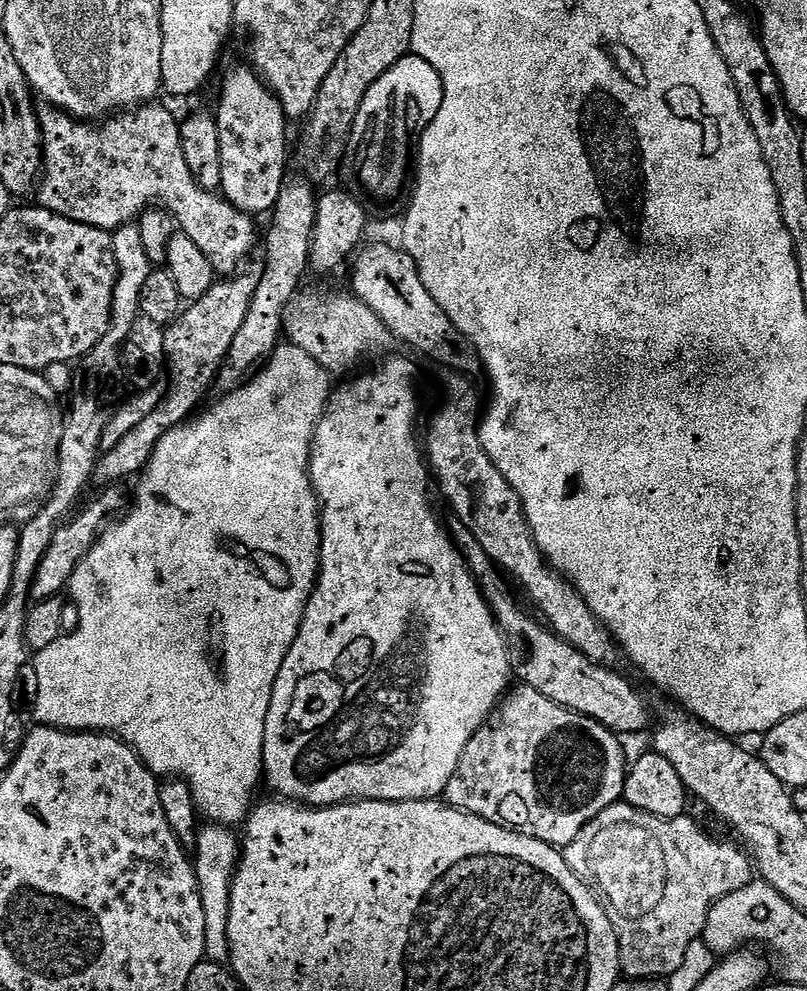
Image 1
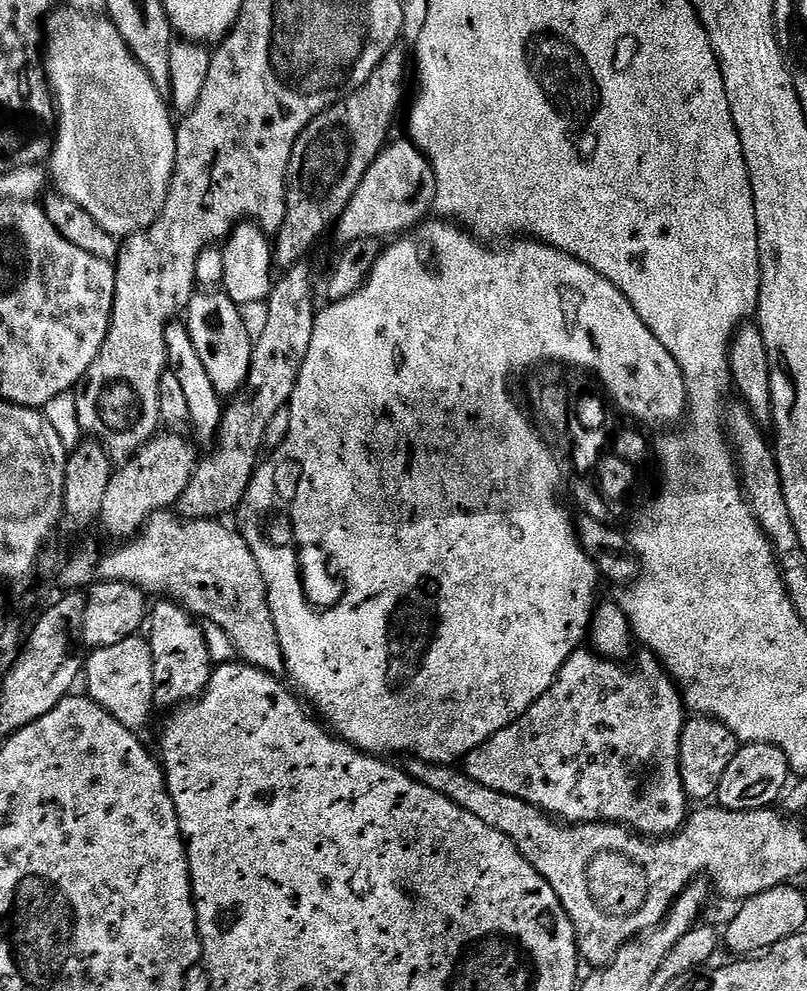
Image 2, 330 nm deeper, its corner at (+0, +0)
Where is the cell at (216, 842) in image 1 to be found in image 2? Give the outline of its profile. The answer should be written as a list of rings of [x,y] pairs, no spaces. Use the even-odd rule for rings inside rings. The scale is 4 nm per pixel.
[[[137,634],[126,638],[126,642],[117,642],[114,646],[93,648],[87,653],[82,673],[83,683],[88,683],[86,695],[102,710],[106,710],[126,730],[130,730],[141,740],[151,741],[152,732],[148,727],[152,724],[152,708],[156,704],[154,698],[154,658],[143,635]]]

